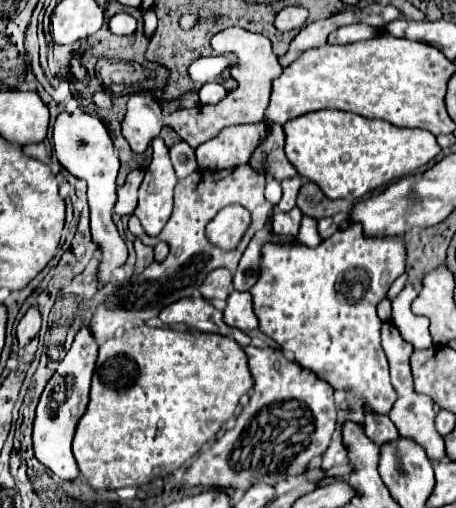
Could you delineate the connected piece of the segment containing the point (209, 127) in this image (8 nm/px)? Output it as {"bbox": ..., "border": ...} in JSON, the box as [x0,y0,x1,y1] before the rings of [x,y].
{"bbox":[165,27,281,149],"border":[[[227,27],[211,39],[211,47],[217,55],[229,55],[235,59],[229,71],[239,85],[237,89],[227,93],[227,97],[217,105],[195,105],[191,109],[177,109],[175,113],[165,117],[165,125],[173,127],[173,131],[181,135],[181,139],[189,143],[189,147],[193,149],[213,139],[223,127],[243,125],[243,123],[261,123],[269,107],[271,81],[281,75],[281,65],[277,55],[271,51],[269,39],[259,33],[251,33],[241,27]]]}

